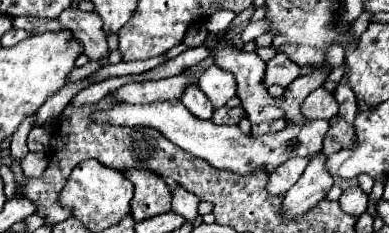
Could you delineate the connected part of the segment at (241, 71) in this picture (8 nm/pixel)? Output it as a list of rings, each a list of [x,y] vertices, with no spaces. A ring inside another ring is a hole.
[[[209,33],[207,39],[205,39],[205,47],[209,49],[209,55],[213,57],[213,63],[225,71],[231,71],[237,79],[237,97],[241,99],[241,105],[245,107],[247,111],[247,117],[251,121],[251,125],[261,125],[261,123],[267,123],[267,121],[275,121],[275,119],[291,119],[295,121],[295,124],[304,124],[309,122],[302,113],[299,113],[299,103],[301,99],[305,99],[313,89],[321,87],[327,77],[329,77],[329,71],[327,69],[317,69],[313,71],[311,75],[303,75],[299,79],[295,79],[289,89],[285,91],[285,97],[283,99],[273,99],[267,89],[263,87],[263,73],[265,73],[265,63],[259,55],[255,53],[247,53],[247,51],[241,51],[235,47],[235,43],[231,39],[227,39],[225,33]]]

